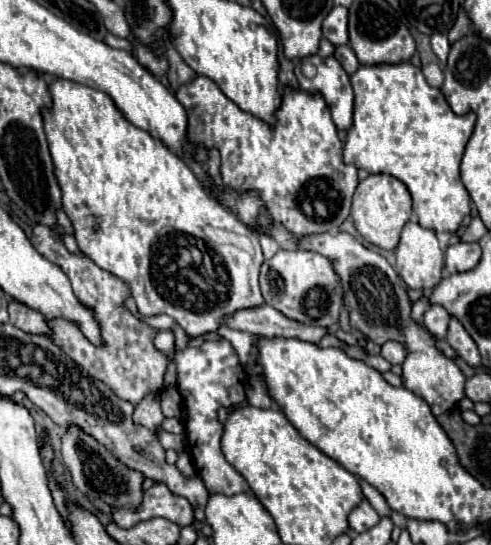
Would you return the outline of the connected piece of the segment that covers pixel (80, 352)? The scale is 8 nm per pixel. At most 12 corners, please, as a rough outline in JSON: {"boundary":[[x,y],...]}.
{"boundary":[[46,226],[32,244],[94,310],[104,348],[52,320],[54,344],[122,400],[160,392],[168,360],[124,308],[122,280],[70,254]]}

